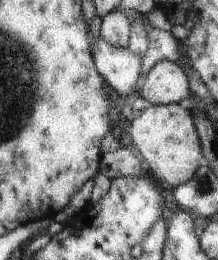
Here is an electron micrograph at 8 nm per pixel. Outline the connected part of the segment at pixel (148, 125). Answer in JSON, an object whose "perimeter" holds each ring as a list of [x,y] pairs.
{"perimeter":[[[185,104],[150,105],[128,124],[126,133],[130,133],[136,150],[148,162],[150,173],[157,180],[174,188],[194,177],[200,166],[202,148],[194,120]]]}

